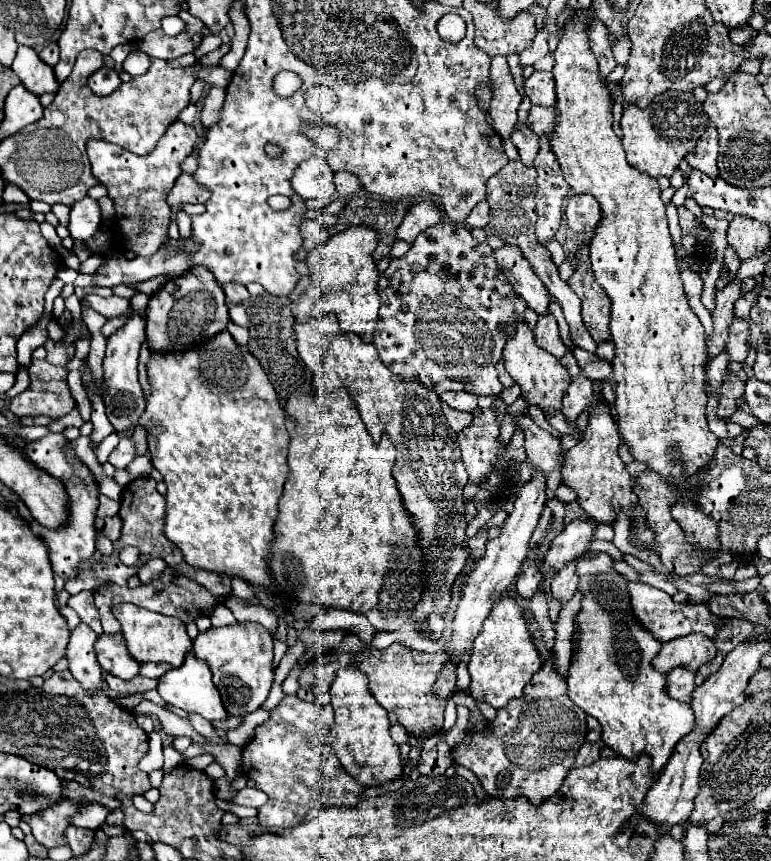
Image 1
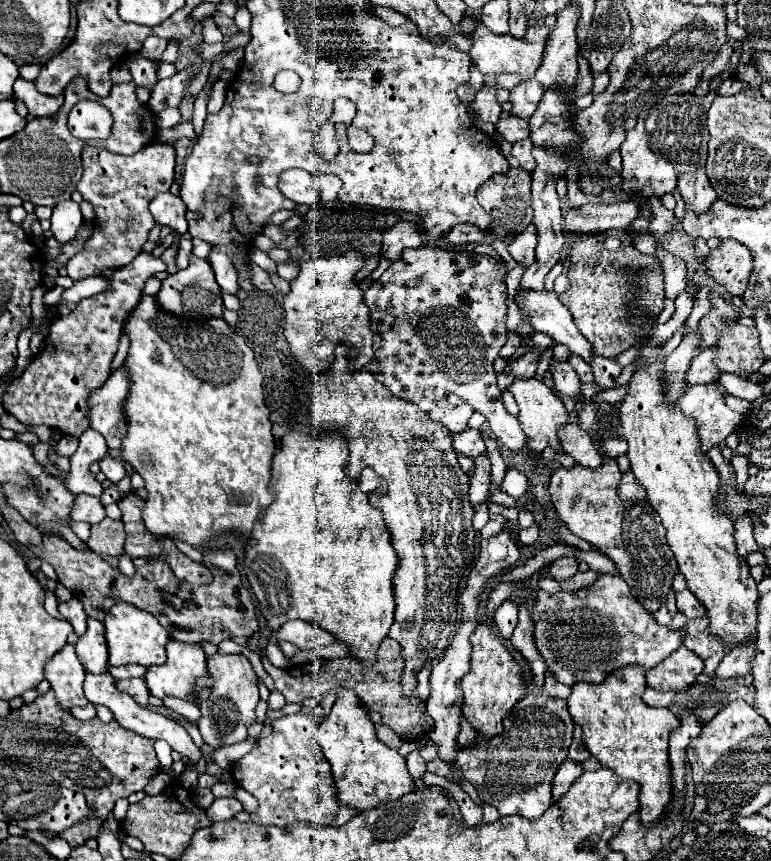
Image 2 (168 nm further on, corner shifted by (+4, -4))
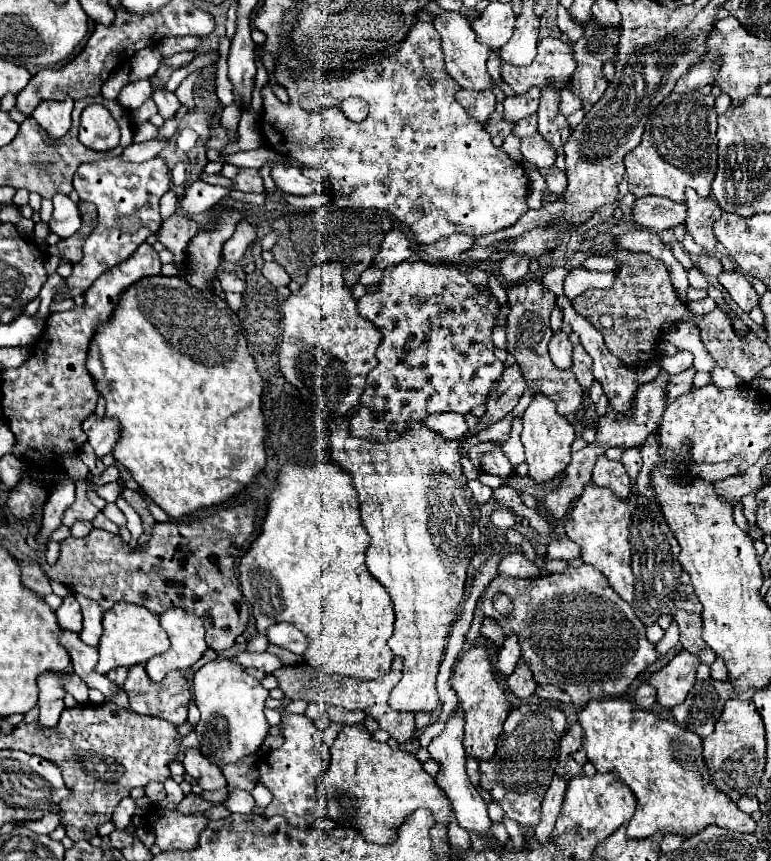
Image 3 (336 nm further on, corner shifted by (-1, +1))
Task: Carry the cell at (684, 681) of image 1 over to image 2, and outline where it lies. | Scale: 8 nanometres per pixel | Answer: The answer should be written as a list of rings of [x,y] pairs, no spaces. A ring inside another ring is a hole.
[[[647,688],[643,694],[643,702],[649,706],[671,706],[675,702],[677,692],[657,692],[653,688]]]

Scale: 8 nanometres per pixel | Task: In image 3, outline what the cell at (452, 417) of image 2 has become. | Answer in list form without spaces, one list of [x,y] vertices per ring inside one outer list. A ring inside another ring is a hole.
[[[442,413],[442,415],[428,415],[424,425],[430,427],[434,433],[442,435],[444,439],[460,439],[468,431],[468,425],[462,415],[458,413]]]

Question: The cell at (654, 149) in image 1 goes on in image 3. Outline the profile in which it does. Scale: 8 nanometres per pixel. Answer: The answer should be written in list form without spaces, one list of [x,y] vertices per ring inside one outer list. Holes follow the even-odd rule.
[[[700,91],[668,95],[648,119],[642,143],[624,161],[630,193],[636,197],[658,195],[684,203],[684,191],[690,187],[702,195],[702,199],[708,199],[718,161],[716,127],[712,95],[702,95]]]

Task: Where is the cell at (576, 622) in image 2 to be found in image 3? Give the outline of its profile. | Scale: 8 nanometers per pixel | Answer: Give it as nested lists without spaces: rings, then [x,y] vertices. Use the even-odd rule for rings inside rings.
[[[582,565],[578,569],[568,567],[562,573],[548,573],[532,579],[514,579],[504,573],[498,573],[496,579],[484,589],[478,609],[484,619],[494,619],[500,623],[506,635],[516,635],[522,659],[530,665],[534,681],[538,685],[556,685],[572,697],[572,703],[582,709],[590,699],[608,699],[626,693],[630,683],[642,673],[648,665],[656,661],[654,645],[646,639],[646,627],[634,615],[632,607],[606,583],[606,577],[592,565]],[[490,591],[504,591],[514,601],[512,617],[502,617],[490,603]]]

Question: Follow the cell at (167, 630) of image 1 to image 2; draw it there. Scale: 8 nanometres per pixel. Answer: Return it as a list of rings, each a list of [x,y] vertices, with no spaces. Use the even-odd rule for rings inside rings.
[[[117,602],[105,616],[105,638],[107,638],[107,646],[109,646],[109,664],[111,666],[125,666],[125,664],[141,664],[145,668],[159,666],[165,664],[167,656],[165,656],[165,646],[169,644],[171,636],[169,632],[159,624],[159,620],[145,612],[139,610],[135,606],[129,604],[121,604]]]

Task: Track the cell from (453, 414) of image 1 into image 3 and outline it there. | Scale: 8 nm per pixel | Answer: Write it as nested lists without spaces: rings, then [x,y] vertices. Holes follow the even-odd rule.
[[[498,447],[498,451],[494,451],[494,455],[486,455],[486,459],[482,461],[482,467],[484,467],[484,473],[490,473],[490,475],[498,475],[498,477],[510,477],[514,475],[514,467],[510,465],[510,461],[504,457],[502,449]]]

